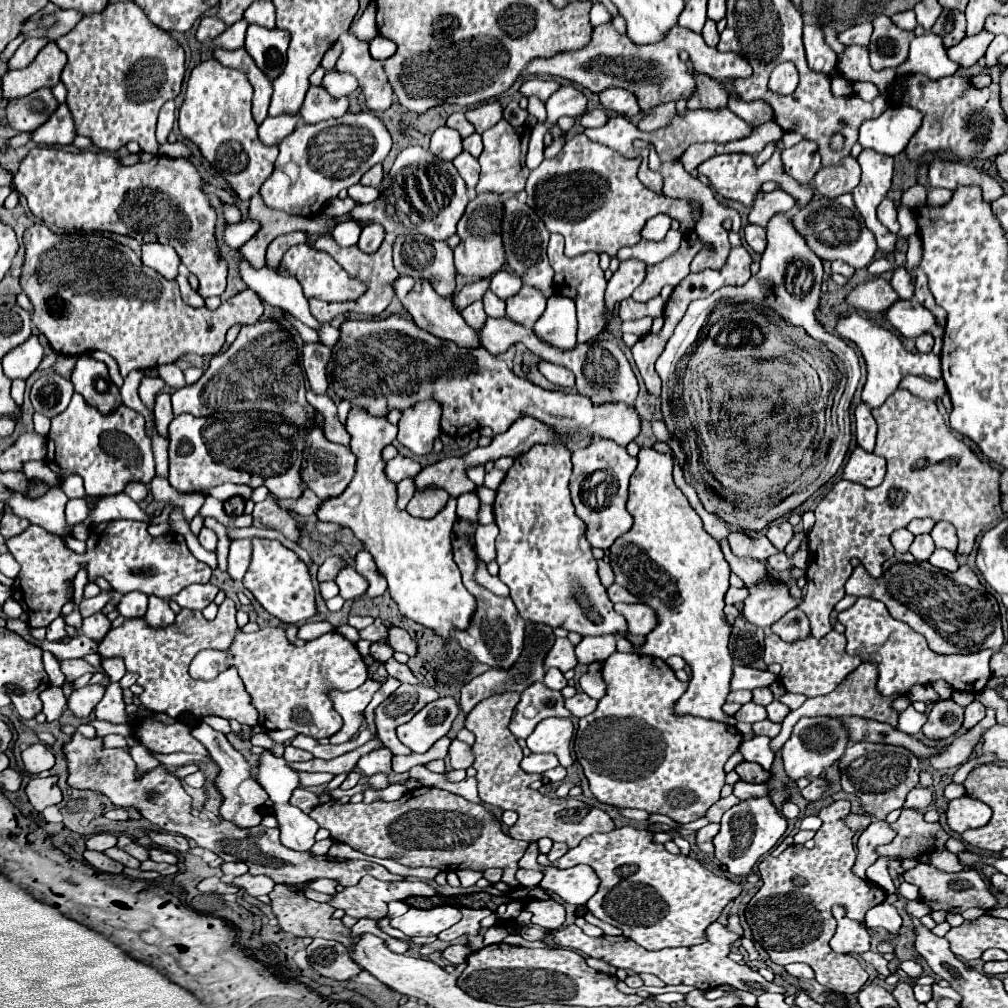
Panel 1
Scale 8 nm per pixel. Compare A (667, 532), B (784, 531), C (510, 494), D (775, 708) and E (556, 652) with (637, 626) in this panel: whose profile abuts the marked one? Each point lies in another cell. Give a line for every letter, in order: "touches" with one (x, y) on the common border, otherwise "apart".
A: touches (654, 617)
B: apart
C: touches (622, 616)
D: apart
E: apart

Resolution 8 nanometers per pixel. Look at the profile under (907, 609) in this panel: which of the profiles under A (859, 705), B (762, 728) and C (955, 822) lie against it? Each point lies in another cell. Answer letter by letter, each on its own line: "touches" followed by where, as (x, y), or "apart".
A: apart
B: apart
C: apart

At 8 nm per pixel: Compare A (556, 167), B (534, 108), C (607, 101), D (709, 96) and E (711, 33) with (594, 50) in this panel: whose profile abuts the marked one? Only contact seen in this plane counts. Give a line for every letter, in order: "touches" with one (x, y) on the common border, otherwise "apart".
A: apart
B: apart
C: touches (625, 89)
D: touches (707, 75)
E: touches (705, 41)

